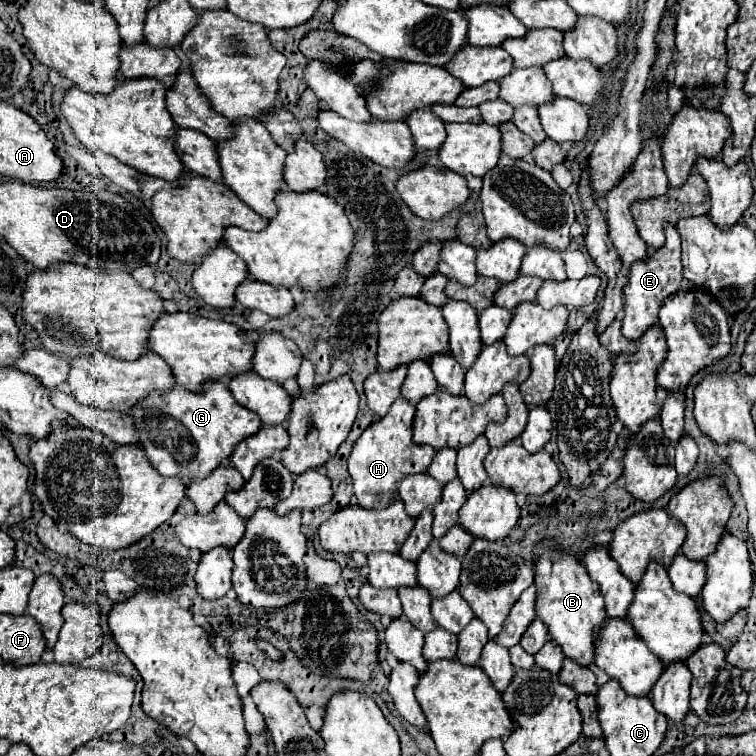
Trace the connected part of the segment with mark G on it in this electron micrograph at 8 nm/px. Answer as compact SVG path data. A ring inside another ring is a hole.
M221 380L203 382L201 392L173 388L173 390L165 390L165 394L149 394L149 398L143 398L141 402L137 402L137 406L133 406L131 416L137 436L141 438L141 448L149 458L151 466L163 476L179 476L181 480L205 478L219 464L227 464L233 446L261 428L261 418L251 410L247 410L245 406L241 406Z

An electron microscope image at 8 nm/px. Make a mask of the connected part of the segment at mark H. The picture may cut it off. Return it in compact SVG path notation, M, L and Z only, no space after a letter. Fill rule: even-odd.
M397 398L393 402L389 414L381 418L379 422L373 422L365 428L365 432L355 442L351 454L349 454L349 474L353 478L353 490L363 508L377 508L387 506L393 500L393 492L397 492L397 482L415 472L425 472L435 450L431 446L417 446L413 442L413 422L415 406L409 404L407 398Z

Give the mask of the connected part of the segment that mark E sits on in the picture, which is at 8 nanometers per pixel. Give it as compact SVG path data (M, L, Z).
M665 224L665 244L657 248L645 260L637 260L627 274L627 286L623 288L625 294L625 318L623 318L623 336L629 340L637 340L649 326L657 322L657 312L663 300L675 294L683 282L683 266L681 266L681 238L673 224Z

